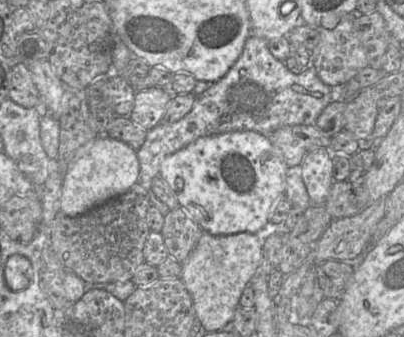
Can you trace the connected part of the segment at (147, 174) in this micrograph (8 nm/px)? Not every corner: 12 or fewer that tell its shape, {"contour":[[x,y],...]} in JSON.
{"contour":[[251,34],[175,123],[147,131],[136,184],[168,156],[234,131],[315,126],[332,88]]}

